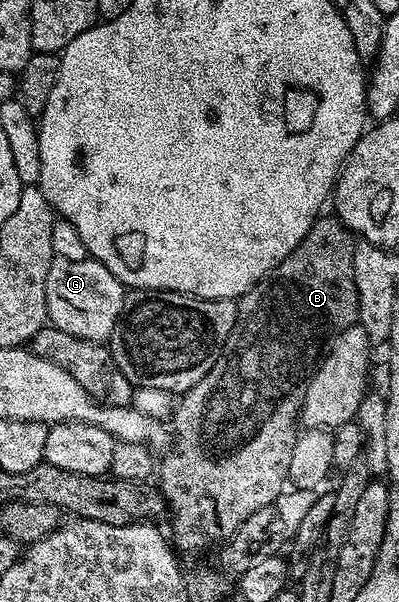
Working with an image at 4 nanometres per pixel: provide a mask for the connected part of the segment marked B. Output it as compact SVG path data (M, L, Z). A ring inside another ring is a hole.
M336 215L318 216L303 242L273 269L271 279L260 280L236 301L235 326L215 366L176 401L171 417L175 433L173 453L159 462L159 496L173 515L171 540L182 553L209 548L212 544L224 545L255 510L270 507L286 490L291 450L299 435L301 403L307 386L333 337L357 323L354 243L349 229Z

